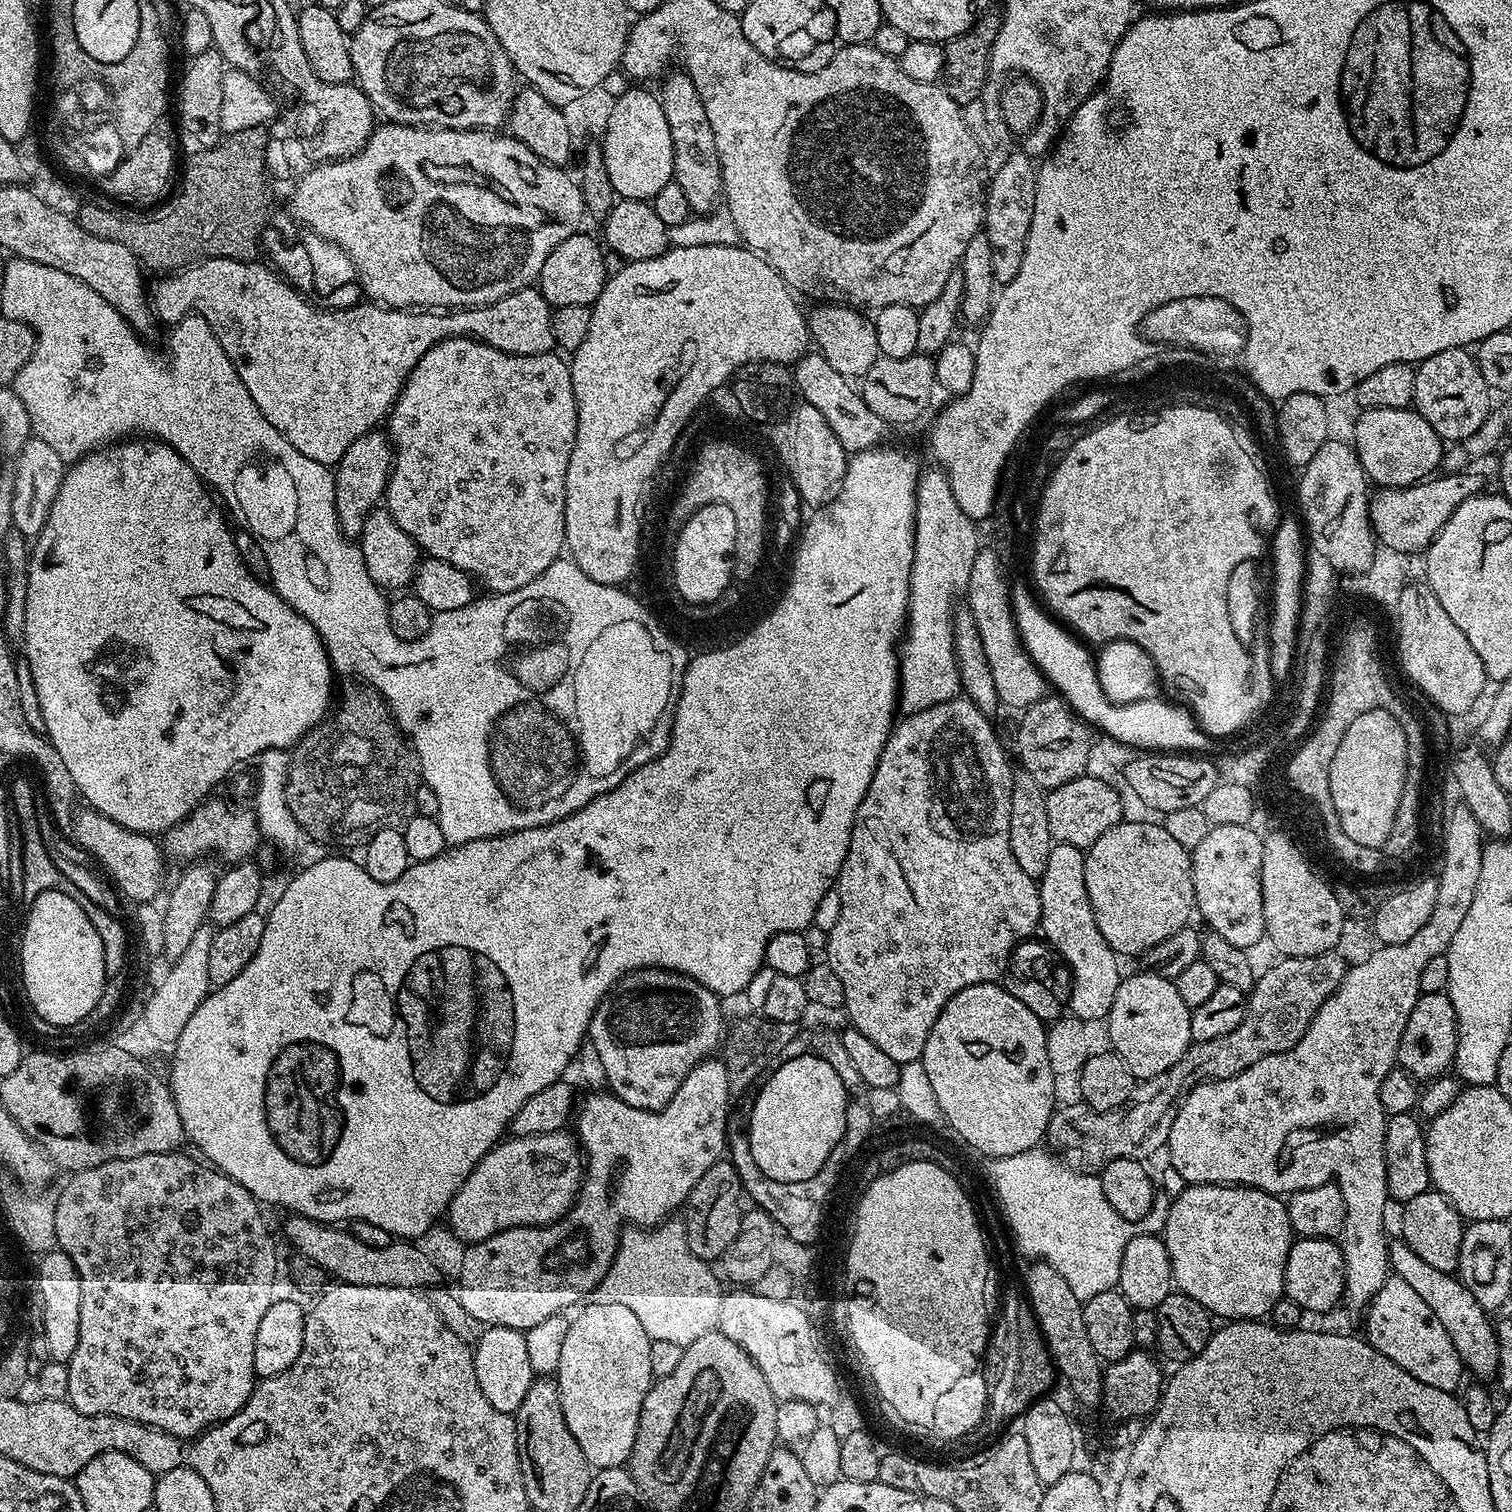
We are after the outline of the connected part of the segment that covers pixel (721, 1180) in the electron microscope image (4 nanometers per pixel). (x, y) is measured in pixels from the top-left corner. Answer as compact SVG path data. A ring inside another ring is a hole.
M722 1158L690 1190L687 1200L682 1205L682 1219L686 1230L686 1242L690 1242L690 1250L698 1254L698 1258L716 1262L739 1236L742 1215L742 1189L740 1179L731 1159Z

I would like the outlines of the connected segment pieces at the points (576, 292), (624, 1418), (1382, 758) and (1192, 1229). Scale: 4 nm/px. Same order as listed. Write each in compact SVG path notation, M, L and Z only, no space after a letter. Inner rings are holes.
M587 231L575 232L566 242L558 242L554 250L550 250L550 258L542 262L542 270L538 277L540 293L546 298L546 302L553 309L562 306L593 305L602 294L604 282L610 273L604 266L605 249L601 241L592 236L587 236Z
M588 1302L576 1314L576 1317L571 1317L566 1330L562 1354L554 1373L562 1398L562 1414L566 1414L566 1426L570 1434L574 1434L574 1442L582 1446L582 1454L593 1469L618 1468L627 1465L632 1459L642 1402L646 1402L646 1394L654 1383L650 1370L650 1346L653 1340L646 1330L642 1330L642 1322L638 1322L638 1318L626 1306Z
M1370 710L1354 718L1330 764L1330 798L1334 798L1339 822L1359 846L1381 849L1386 838L1390 838L1390 830L1394 830L1392 814L1399 800L1404 768L1404 739L1386 712Z
M1189 1184L1181 1187L1176 1201L1168 1208L1168 1217L1164 1220L1164 1232L1162 1239L1166 1250L1170 1254L1170 1266L1172 1267L1172 1278L1175 1287L1185 1292L1194 1302L1198 1302L1213 1317L1224 1322L1235 1322L1238 1320L1260 1320L1271 1313L1272 1308L1279 1300L1285 1299L1284 1275L1286 1274L1286 1258L1290 1254L1290 1246L1294 1239L1292 1223L1288 1217L1288 1205L1279 1195L1271 1192L1263 1192L1257 1188L1246 1188L1242 1184Z

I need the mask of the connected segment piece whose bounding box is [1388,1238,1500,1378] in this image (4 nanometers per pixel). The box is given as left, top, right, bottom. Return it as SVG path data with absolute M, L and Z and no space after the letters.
M1400 1238L1393 1239L1391 1243L1389 1243L1388 1263L1391 1271L1395 1273L1395 1275L1401 1276L1401 1278L1424 1299L1426 1306L1430 1306L1430 1310L1434 1310L1438 1322L1442 1322L1442 1330L1446 1330L1446 1334L1450 1334L1450 1338L1454 1342L1454 1350L1458 1350L1460 1360L1464 1363L1465 1369L1467 1369L1471 1375L1473 1372L1476 1378L1484 1378L1480 1376L1488 1376L1488 1378L1495 1377L1496 1368L1500 1364L1498 1362L1496 1329L1493 1321L1488 1321L1491 1320L1489 1313L1485 1312L1482 1306L1479 1305L1478 1299L1474 1298L1474 1294L1464 1285L1460 1277L1451 1272L1434 1270L1434 1266L1422 1262L1422 1258L1418 1258L1418 1254L1414 1254L1414 1250L1410 1250L1410 1246Z

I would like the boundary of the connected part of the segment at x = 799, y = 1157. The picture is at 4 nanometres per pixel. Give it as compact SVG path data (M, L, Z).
M799 1056L777 1063L759 1088L746 1125L750 1154L754 1154L758 1170L778 1182L814 1178L831 1152L841 1147L850 1103L849 1085L838 1078L830 1062L817 1056Z

